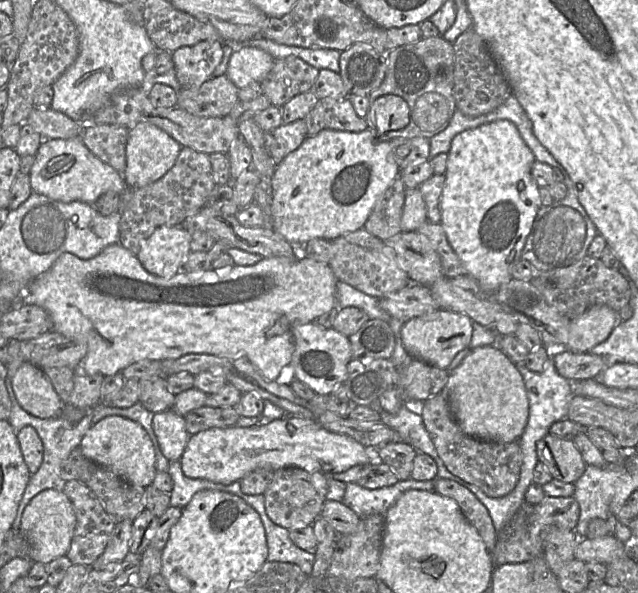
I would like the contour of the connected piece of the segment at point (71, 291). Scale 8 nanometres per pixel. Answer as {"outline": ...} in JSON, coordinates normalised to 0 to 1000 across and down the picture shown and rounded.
{"outline":[[[177,411],[161,420],[155,428],[141,437],[125,437],[113,427],[100,425],[85,442],[82,450],[55,469],[38,497],[42,511],[60,514],[71,521],[82,540],[82,556],[103,568],[136,580],[136,595],[118,622],[119,631],[160,632],[163,636],[190,629],[199,617],[221,609],[259,605],[277,605],[293,597],[326,597],[348,604],[384,604],[387,605],[418,641],[433,642],[445,617],[456,612],[461,592],[461,572],[458,553],[467,546],[492,543],[500,533],[528,516],[527,479],[530,470],[524,464],[514,444],[505,444],[478,432],[420,433],[392,449],[353,450],[346,457],[328,454],[312,459],[282,457],[266,469],[254,469],[234,460],[221,445],[215,432],[190,411]]]}

